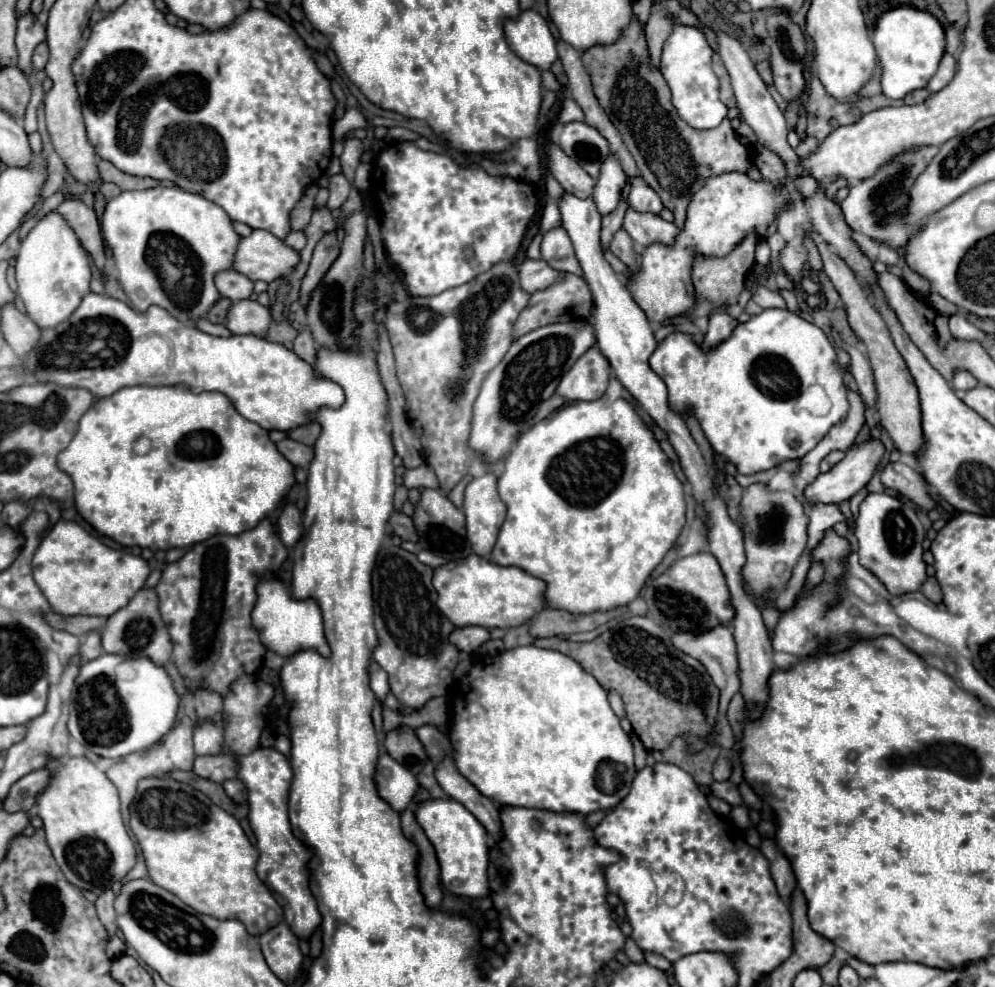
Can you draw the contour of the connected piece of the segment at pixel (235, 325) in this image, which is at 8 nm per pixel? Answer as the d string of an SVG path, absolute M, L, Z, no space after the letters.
M239 300L227 310L225 328L233 334L253 334L263 338L271 326L269 308L255 300Z

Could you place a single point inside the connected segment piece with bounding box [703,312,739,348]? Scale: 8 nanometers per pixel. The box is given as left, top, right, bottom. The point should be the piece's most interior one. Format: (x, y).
(720, 325)

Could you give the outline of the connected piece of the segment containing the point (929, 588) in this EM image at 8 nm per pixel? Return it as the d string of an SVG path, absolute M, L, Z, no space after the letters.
M927 578L923 584L921 584L921 592L933 602L933 604L941 604L941 588L939 588L939 582L935 578Z

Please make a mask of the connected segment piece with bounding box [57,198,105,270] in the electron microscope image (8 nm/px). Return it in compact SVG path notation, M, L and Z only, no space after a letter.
M63 200L57 208L59 214L63 214L69 222L69 226L75 230L77 238L81 240L83 248L91 254L93 262L97 264L99 270L105 266L105 246L103 246L103 236L101 236L101 226L95 216L95 210L81 200Z

